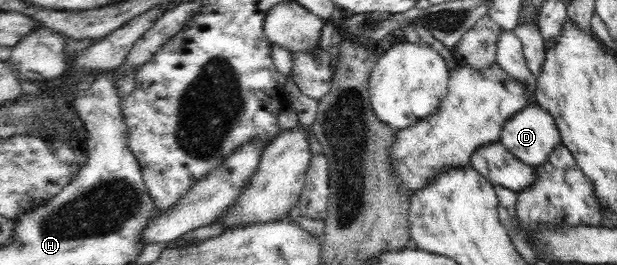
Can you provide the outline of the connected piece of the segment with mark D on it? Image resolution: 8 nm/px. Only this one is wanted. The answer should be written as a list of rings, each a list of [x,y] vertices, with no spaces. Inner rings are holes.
[[[538,103],[526,106],[512,118],[509,118],[503,124],[499,140],[512,155],[530,166],[546,162],[556,146],[563,144],[562,135],[560,135],[554,117]]]

